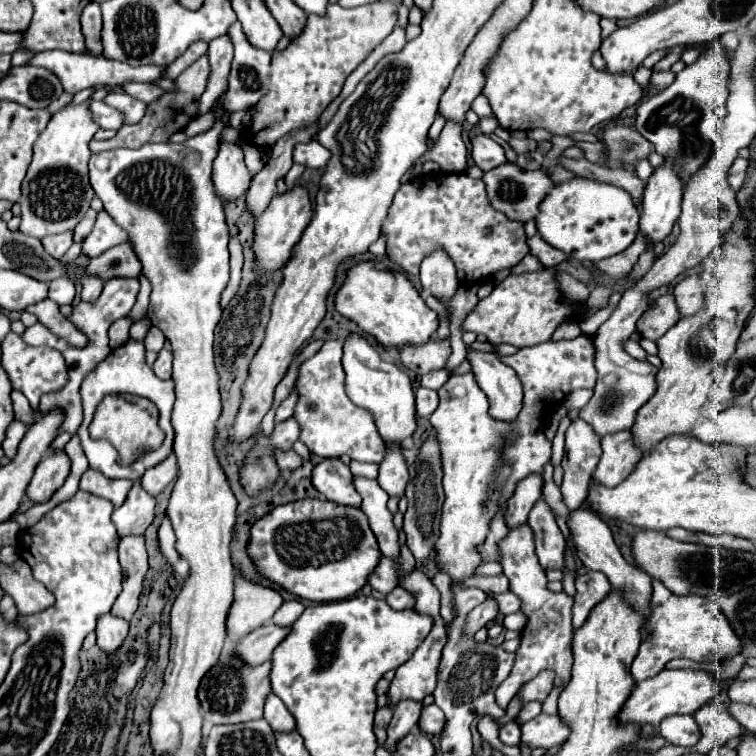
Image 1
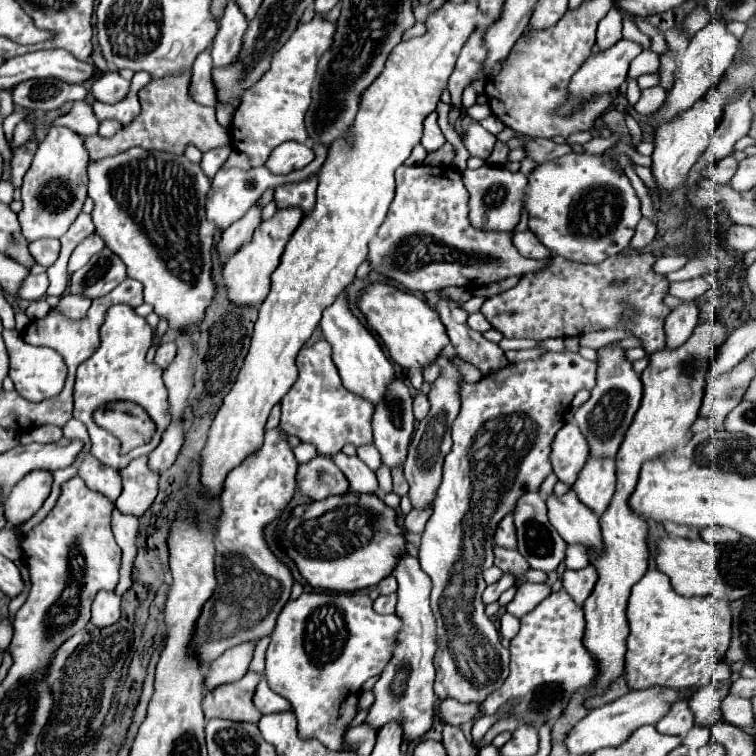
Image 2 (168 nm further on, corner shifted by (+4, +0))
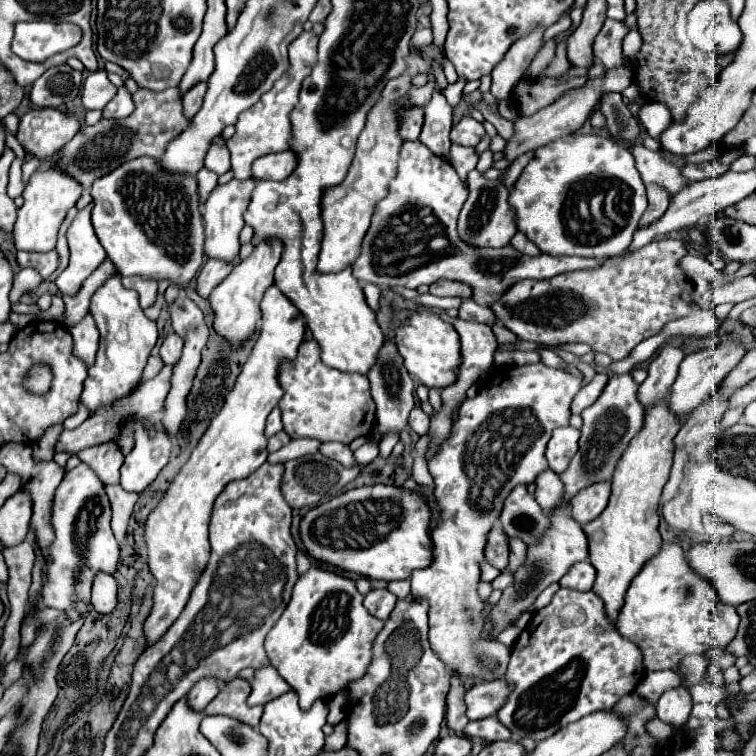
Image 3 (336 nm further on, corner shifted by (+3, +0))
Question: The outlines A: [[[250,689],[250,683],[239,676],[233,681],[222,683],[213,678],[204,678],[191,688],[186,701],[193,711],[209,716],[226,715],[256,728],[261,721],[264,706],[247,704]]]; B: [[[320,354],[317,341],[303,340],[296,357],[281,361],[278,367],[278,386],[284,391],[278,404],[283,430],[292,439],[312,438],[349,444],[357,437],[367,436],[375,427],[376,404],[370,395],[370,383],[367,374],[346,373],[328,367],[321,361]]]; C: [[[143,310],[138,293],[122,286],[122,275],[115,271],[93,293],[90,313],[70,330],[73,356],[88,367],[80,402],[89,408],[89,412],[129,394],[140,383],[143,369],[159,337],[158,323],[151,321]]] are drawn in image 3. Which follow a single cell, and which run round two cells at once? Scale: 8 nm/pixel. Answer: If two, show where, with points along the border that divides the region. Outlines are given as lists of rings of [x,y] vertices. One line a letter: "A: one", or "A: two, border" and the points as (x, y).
A: two, border (221, 683), (216, 695), (204, 707), (203, 712)
B: one
C: two, border (90, 311), (90, 315), (99, 331), (99, 344), (93, 364), (88, 368)

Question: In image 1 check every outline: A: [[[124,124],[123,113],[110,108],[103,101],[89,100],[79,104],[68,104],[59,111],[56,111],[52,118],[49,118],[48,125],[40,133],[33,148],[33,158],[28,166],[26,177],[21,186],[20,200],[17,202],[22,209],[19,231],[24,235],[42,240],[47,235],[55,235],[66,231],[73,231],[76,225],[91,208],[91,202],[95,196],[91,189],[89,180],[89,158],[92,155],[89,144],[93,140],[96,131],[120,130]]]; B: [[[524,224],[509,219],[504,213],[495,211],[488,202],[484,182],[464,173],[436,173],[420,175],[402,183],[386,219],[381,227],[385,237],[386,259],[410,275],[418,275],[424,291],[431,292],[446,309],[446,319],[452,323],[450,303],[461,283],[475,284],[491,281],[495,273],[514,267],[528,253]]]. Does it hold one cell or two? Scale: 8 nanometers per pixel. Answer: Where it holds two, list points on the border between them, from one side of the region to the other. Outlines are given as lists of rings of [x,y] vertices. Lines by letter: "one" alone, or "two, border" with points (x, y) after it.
A: two, border (90, 100), (88, 107), (93, 121), (99, 128)
B: two, border (419, 275), (420, 263), (431, 252), (440, 249), (452, 261), (457, 278), (461, 282)

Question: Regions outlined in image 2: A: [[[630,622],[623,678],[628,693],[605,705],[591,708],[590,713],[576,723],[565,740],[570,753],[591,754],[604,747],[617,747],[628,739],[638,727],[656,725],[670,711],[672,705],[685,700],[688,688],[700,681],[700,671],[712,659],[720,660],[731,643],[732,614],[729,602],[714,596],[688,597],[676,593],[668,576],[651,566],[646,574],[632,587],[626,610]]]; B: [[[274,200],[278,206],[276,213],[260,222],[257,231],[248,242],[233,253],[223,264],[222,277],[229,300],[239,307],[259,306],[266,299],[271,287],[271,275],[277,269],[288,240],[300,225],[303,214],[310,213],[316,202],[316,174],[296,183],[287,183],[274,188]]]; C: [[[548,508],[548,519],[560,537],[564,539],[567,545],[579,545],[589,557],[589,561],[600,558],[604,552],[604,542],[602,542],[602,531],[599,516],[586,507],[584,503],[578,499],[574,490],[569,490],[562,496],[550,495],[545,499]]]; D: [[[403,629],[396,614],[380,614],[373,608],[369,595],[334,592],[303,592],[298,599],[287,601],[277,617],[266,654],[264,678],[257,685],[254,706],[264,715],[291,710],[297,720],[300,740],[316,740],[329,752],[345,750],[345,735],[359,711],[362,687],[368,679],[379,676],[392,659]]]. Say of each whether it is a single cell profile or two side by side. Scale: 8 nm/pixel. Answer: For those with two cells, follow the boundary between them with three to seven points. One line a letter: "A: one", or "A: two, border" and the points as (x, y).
A: two, border (629, 690), (660, 684), (684, 691)
B: two, border (278, 209), (286, 206), (299, 206), (303, 213)
C: one
D: two, border (264, 677), (268, 686), (282, 696), (288, 702), (291, 709)

